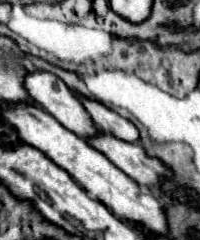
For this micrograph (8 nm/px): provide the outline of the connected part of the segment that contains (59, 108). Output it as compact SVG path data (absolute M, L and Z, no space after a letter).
M45 70L25 72L23 86L33 102L49 112L67 130L75 132L81 138L89 138L97 132L97 126L89 118L83 104L55 74Z

